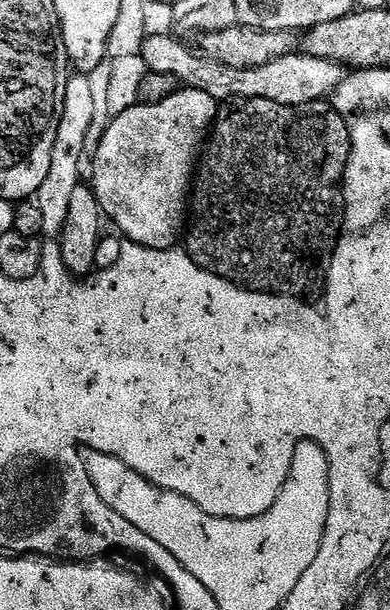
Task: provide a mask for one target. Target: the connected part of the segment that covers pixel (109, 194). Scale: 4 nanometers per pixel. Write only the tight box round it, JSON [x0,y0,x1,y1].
[91,89,218,251]

